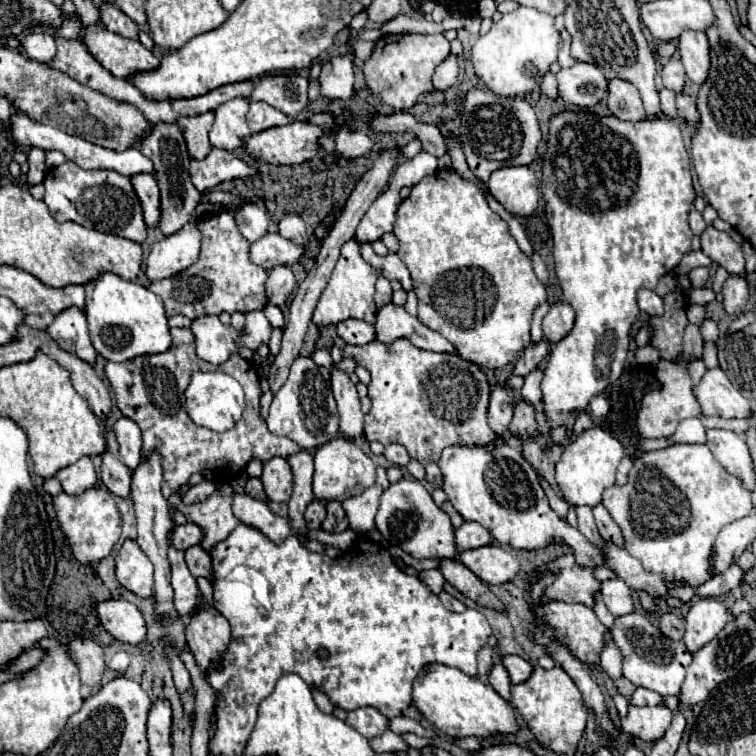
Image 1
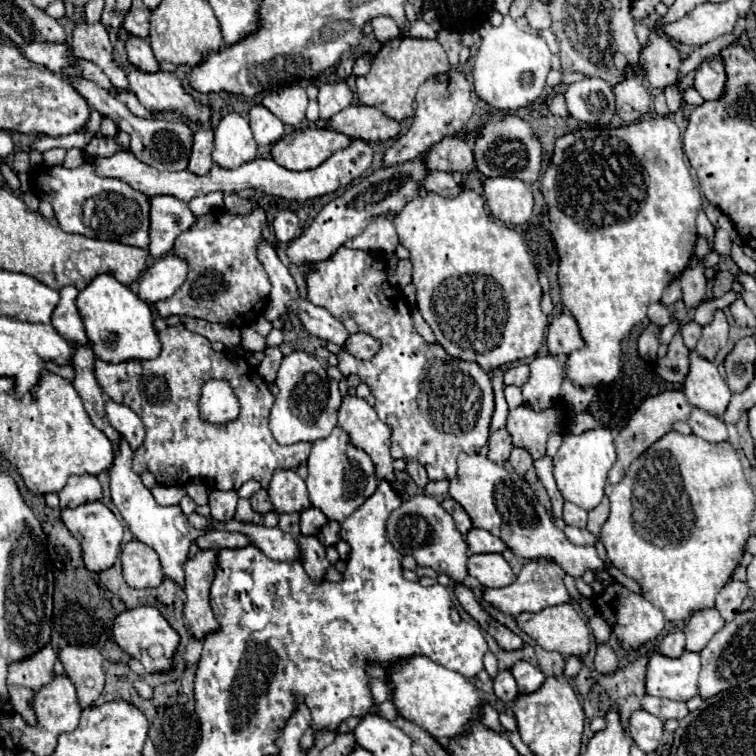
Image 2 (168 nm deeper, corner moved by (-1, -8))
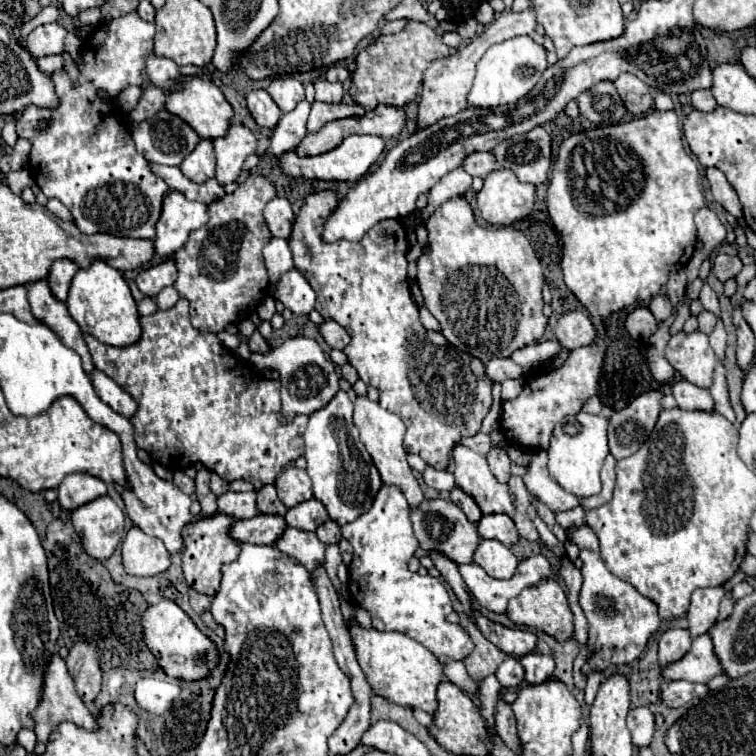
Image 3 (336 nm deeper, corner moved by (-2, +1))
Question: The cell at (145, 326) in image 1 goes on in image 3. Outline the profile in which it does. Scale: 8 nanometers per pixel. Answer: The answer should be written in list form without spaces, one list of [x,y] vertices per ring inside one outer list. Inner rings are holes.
[[[101,260],[93,262],[93,266],[89,266],[87,270],[79,270],[73,276],[69,298],[67,298],[67,308],[73,320],[81,326],[81,330],[85,334],[95,336],[103,344],[125,348],[137,342],[143,334],[141,324],[139,324],[141,316],[137,310],[137,302],[131,296],[127,280],[123,278],[119,270],[111,268],[109,264]]]

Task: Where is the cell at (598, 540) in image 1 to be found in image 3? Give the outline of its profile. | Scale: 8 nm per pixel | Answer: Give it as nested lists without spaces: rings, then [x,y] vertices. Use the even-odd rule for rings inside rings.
[[[539,450],[533,452],[531,464],[527,474],[523,476],[523,482],[531,496],[537,496],[545,506],[555,510],[573,510],[579,506],[579,498],[565,492],[549,474],[547,470],[547,452]]]

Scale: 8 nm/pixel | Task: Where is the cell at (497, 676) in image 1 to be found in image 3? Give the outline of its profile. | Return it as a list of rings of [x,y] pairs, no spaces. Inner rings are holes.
[[[507,656],[501,662],[501,666],[497,668],[495,676],[501,682],[501,686],[505,686],[505,688],[517,688],[517,686],[521,686],[525,682],[525,678],[523,678],[523,666],[513,656]]]

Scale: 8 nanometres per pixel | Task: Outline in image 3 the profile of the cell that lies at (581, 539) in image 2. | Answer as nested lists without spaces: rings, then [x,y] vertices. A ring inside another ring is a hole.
[[[587,524],[571,526],[567,530],[567,538],[575,542],[581,550],[583,588],[579,594],[579,604],[589,622],[587,646],[595,650],[591,660],[585,664],[583,672],[589,674],[591,670],[607,670],[609,666],[633,662],[645,650],[649,636],[661,624],[661,618],[657,614],[657,604],[645,598],[643,594],[639,594],[635,586],[623,582],[613,572],[609,572],[609,568],[605,566],[599,554],[599,538]]]

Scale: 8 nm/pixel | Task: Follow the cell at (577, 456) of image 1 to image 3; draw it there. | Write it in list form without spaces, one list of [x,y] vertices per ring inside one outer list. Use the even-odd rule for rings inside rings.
[[[585,412],[561,420],[553,430],[551,446],[547,452],[549,452],[549,472],[563,490],[575,494],[577,498],[599,494],[601,492],[599,470],[603,466],[605,456],[609,454],[607,420],[603,416],[593,416]]]

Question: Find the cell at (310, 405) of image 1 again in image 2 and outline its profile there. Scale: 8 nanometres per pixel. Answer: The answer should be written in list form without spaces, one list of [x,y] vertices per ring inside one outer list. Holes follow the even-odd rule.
[[[292,351],[284,355],[278,377],[278,395],[270,413],[270,431],[274,439],[282,445],[292,445],[298,441],[316,441],[330,435],[336,427],[336,415],[342,403],[338,383],[326,375],[326,369],[316,361],[316,357],[306,351]]]

